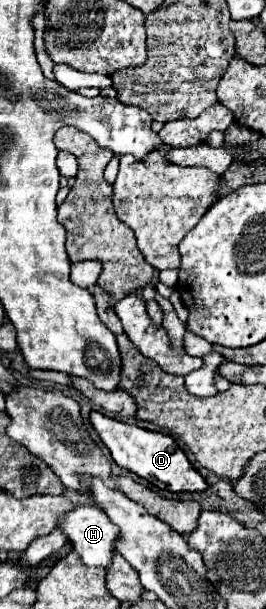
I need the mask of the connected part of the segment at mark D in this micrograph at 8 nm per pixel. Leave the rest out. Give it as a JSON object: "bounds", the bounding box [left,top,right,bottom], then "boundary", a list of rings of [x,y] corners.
{"bounds":[89,410,207,492],"boundary":[[[95,410],[89,414],[89,420],[97,430],[99,438],[103,440],[103,444],[109,448],[117,466],[131,470],[137,476],[145,478],[147,482],[155,484],[157,488],[169,490],[169,492],[199,492],[207,488],[207,482],[203,480],[203,476],[191,466],[185,452],[177,446],[177,442],[171,436],[107,418]]]}

